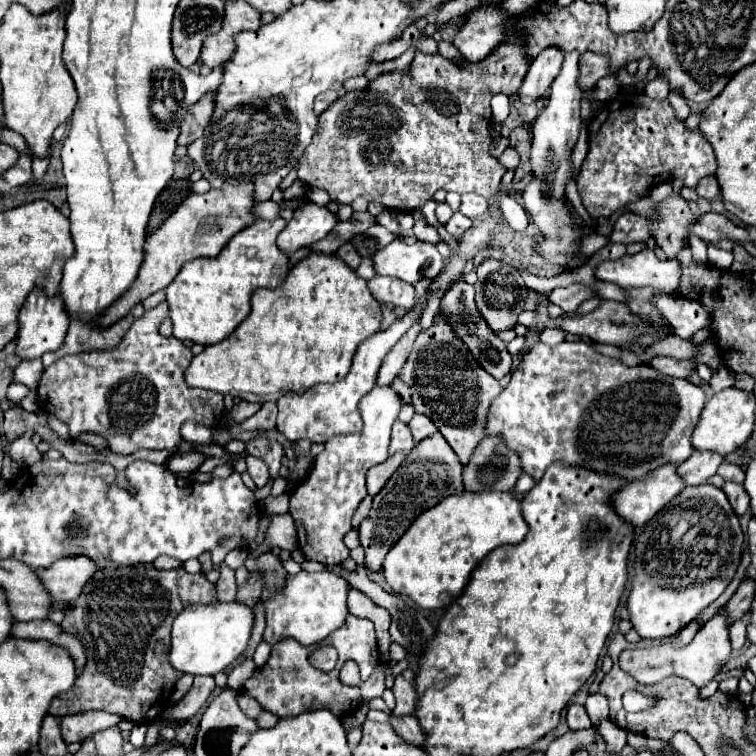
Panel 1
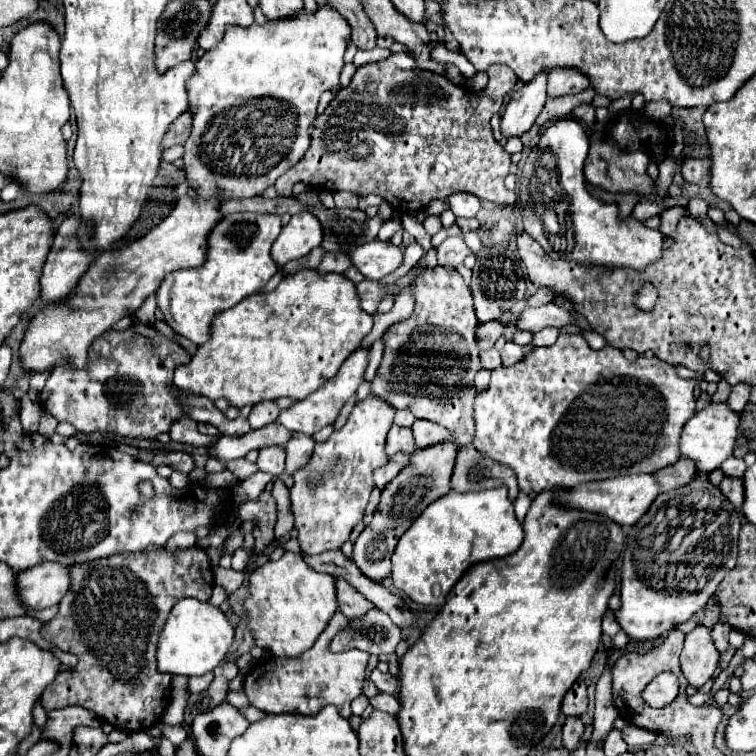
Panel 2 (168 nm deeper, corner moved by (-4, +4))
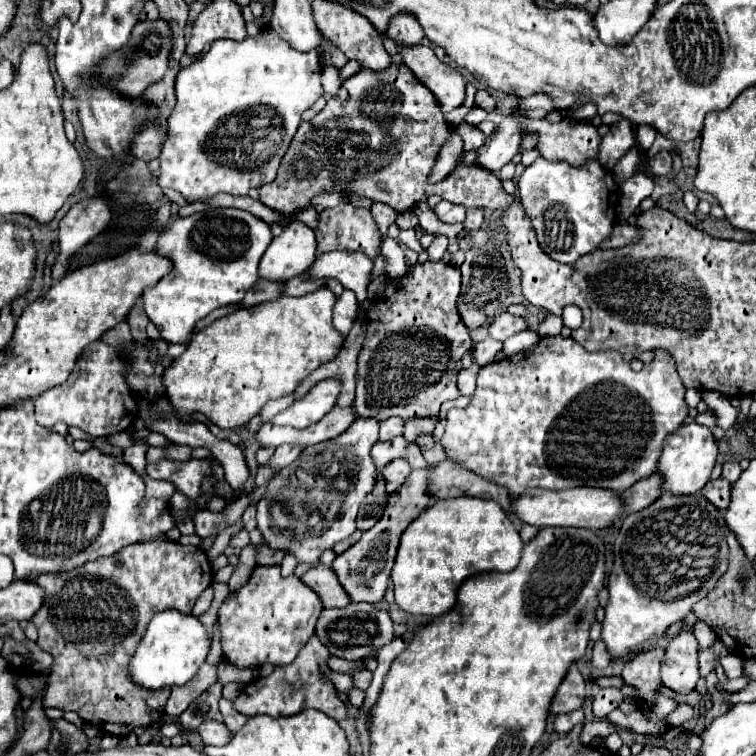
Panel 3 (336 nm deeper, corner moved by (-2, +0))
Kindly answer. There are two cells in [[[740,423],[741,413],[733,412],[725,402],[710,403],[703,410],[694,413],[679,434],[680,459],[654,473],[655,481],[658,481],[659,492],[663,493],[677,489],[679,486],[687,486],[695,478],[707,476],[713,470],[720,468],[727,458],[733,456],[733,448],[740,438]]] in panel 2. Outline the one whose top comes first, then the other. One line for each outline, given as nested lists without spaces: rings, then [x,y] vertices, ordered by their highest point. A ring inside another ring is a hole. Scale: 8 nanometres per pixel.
[[[725,402],[710,403],[694,413],[679,434],[679,455],[694,462],[695,474],[707,476],[720,468],[727,458],[733,456],[733,448],[740,438],[741,413],[733,412]]]
[[[680,457],[674,464],[654,473],[654,477],[655,481],[658,481],[659,492],[663,493],[677,489],[679,486],[687,486],[689,482],[699,478],[699,475],[695,474],[694,462]]]

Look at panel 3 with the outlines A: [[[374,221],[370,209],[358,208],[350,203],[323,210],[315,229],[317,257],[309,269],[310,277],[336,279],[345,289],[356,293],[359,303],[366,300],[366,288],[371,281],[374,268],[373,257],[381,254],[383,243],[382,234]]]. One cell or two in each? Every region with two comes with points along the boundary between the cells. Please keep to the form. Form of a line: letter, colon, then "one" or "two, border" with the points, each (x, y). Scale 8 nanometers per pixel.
A: two, border (317, 253), (333, 249), (349, 249), (362, 251), (373, 256)

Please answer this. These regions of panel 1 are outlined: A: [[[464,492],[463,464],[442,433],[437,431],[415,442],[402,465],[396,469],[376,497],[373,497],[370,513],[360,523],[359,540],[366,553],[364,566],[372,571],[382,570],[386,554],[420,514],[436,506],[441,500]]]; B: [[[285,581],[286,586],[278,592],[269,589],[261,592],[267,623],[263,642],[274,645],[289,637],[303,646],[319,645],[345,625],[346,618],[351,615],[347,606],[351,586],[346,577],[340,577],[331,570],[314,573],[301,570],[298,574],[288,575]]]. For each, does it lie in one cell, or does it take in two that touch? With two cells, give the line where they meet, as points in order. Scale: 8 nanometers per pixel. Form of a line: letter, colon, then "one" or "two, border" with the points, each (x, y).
A: one
B: one

